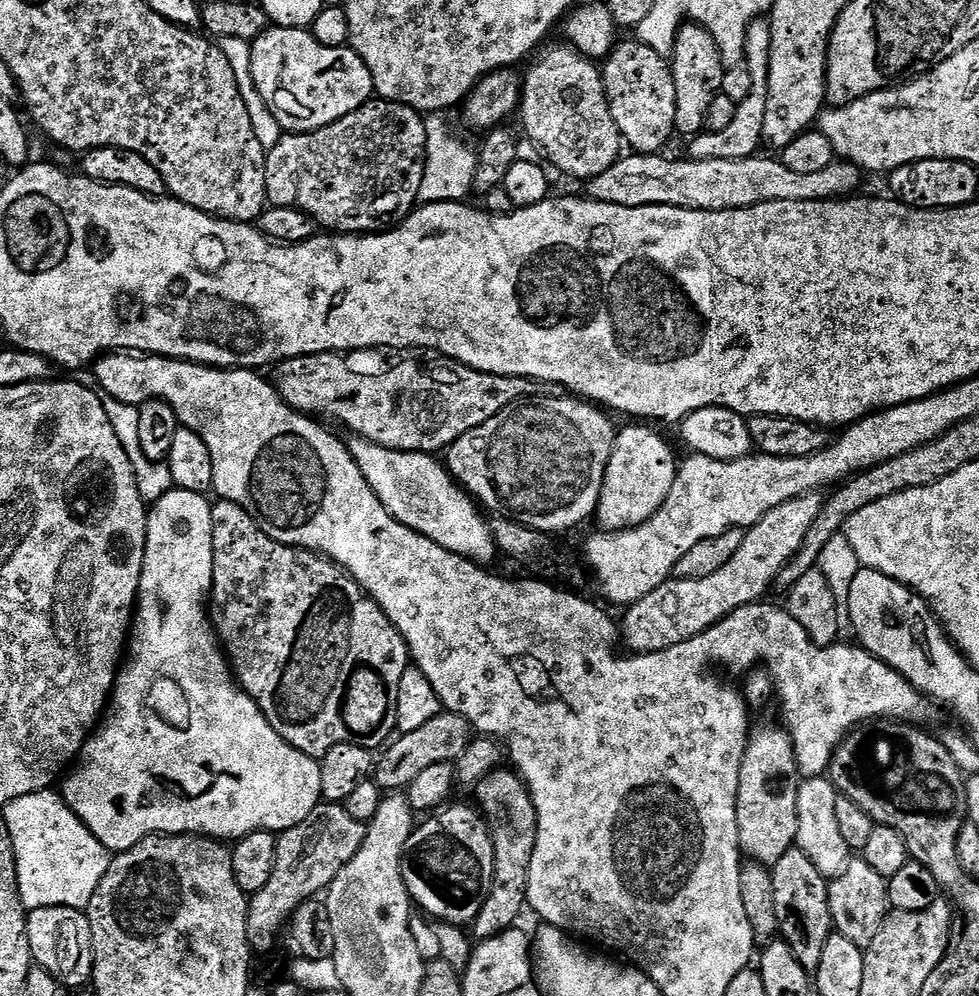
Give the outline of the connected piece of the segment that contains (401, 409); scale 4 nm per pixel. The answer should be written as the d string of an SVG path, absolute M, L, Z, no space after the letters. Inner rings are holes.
M372 350L348 351L343 354L323 352L318 356L296 356L293 360L281 361L274 368L276 393L295 412L305 413L313 418L323 418L325 421L337 420L353 432L353 437L368 440L382 448L392 448L395 452L440 454L458 438L494 418L503 408L515 405L525 398L547 397L550 392L549 385L535 380L523 380L520 376L494 376L455 362L427 368L424 364L404 360L393 368L380 368L376 372L376 356L377 353Z

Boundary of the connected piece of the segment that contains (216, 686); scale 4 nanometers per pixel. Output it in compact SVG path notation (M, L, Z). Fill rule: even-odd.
M176 488L151 505L148 512L144 566L140 575L140 593L136 595L136 607L130 625L126 655L117 671L116 685L112 687L112 695L106 709L108 724L98 724L92 735L88 737L78 757L78 763L67 773L68 781L65 782L64 788L62 787L62 795L69 808L96 835L98 842L102 842L102 846L112 854L129 852L139 840L153 834L166 836L195 834L215 838L221 842L235 842L252 832L279 834L302 823L307 816L315 812L316 805L322 800L319 763L313 757L299 752L292 744L287 744L270 726L270 722L266 722L260 707L237 685L232 669L218 643L218 637L206 611L206 601L209 599L212 587L212 565L206 562L212 555L212 504L208 499L207 495L199 492Z

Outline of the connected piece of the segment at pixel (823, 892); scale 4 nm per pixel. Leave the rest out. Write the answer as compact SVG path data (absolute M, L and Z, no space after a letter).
M795 846L790 850L786 850L786 854L782 854L782 858L778 858L778 862L771 865L770 871L773 882L773 912L774 918L777 919L776 930L779 939L788 945L788 948L794 954L794 958L798 960L798 966L804 972L815 974L822 962L822 950L826 947L828 937L833 935L834 932L832 915L830 914L830 902L828 901L829 881L806 858L803 850Z

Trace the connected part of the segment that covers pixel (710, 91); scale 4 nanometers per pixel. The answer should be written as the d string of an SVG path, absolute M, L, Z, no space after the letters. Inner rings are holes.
M691 22L681 25L673 48L672 77L675 84L675 124L682 134L697 135L703 131L703 124L710 110L712 100L721 91L724 73L717 43L705 28Z

